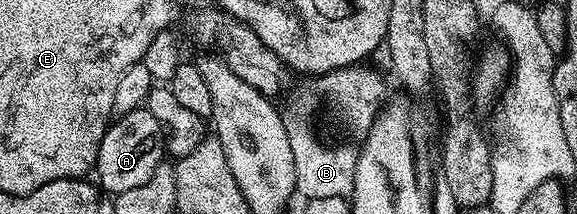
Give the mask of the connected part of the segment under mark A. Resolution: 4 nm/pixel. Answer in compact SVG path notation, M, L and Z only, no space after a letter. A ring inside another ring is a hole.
M140 109L118 116L108 126L93 171L94 174L99 174L98 186L104 192L117 196L125 193L125 189L137 189L137 185L145 185L145 181L153 177L153 173L164 159L164 129L151 111Z

